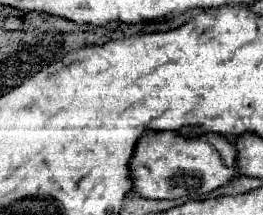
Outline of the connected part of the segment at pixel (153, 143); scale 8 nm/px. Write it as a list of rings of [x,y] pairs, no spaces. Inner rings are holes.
[[[148,132],[136,146],[132,158],[134,192],[144,198],[182,198],[192,194],[208,194],[216,188],[232,184],[240,178],[236,144],[218,134],[198,138],[182,138],[174,132]],[[222,148],[222,158],[220,158]]]

